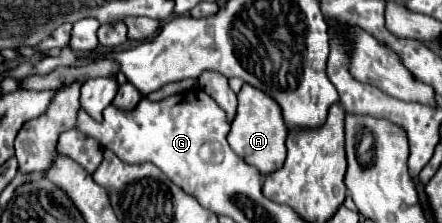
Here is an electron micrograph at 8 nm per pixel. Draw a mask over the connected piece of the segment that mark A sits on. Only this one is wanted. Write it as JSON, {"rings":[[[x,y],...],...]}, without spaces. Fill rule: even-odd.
{"rings":[[[243,84],[237,96],[239,96],[239,106],[237,106],[237,116],[231,124],[229,144],[235,154],[239,154],[247,164],[253,164],[255,168],[259,168],[263,176],[267,176],[273,170],[281,168],[287,156],[287,148],[285,148],[287,126],[281,114],[281,106],[271,96],[249,84]]]}

